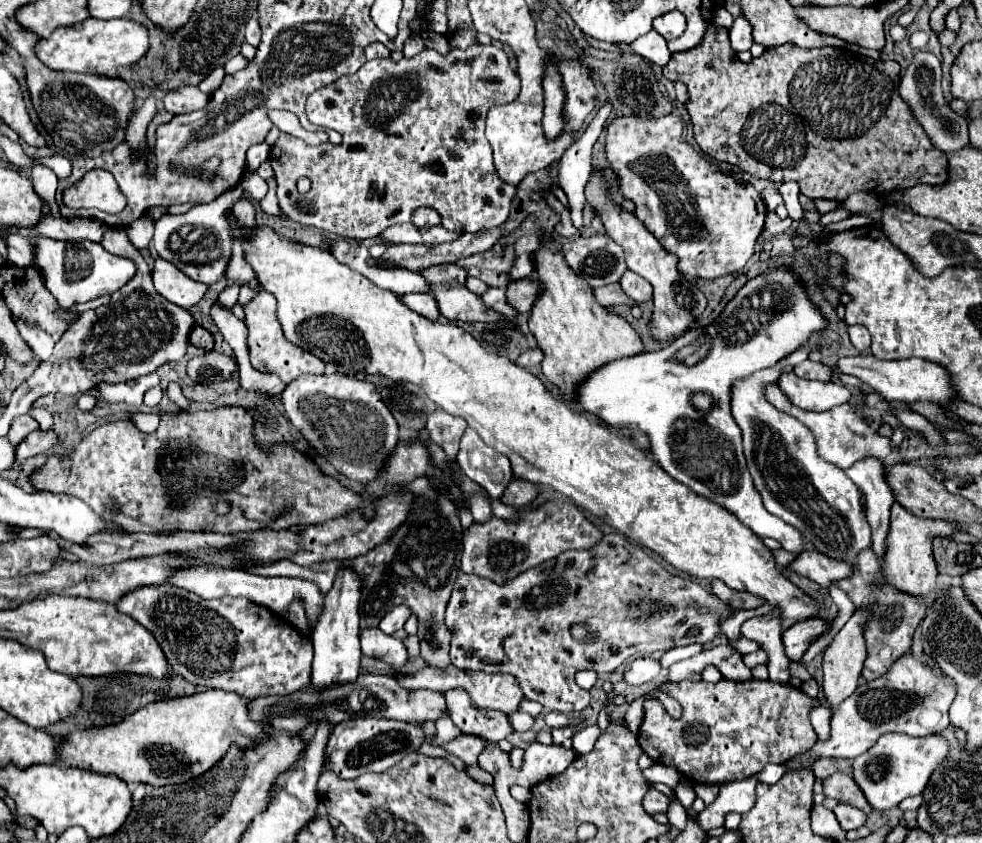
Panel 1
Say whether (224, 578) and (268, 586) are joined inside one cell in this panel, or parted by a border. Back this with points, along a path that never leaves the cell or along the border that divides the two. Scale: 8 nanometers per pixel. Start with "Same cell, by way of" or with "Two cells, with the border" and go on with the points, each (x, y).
Same cell, by way of (238, 578)

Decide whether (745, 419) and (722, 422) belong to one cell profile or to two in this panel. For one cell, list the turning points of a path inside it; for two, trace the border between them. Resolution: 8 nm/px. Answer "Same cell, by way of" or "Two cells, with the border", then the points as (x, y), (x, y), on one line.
Two cells, with the border (767, 369), (759, 370), (752, 373), (749, 377), (737, 380), (732, 385), (730, 393), (732, 417), (742, 432), (743, 454), (746, 458), (750, 474)

